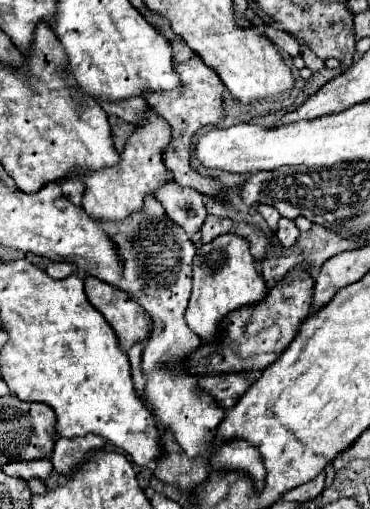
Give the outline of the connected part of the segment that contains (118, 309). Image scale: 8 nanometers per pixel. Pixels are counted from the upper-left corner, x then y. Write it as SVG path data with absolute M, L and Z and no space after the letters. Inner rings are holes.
M92 276L84 280L84 288L90 304L112 326L122 350L130 350L130 346L134 346L136 342L148 340L152 332L152 320L144 312L144 308L134 302L124 290Z

